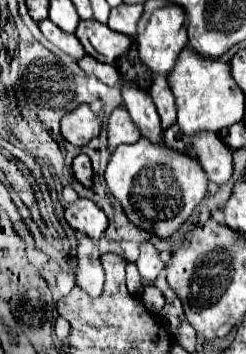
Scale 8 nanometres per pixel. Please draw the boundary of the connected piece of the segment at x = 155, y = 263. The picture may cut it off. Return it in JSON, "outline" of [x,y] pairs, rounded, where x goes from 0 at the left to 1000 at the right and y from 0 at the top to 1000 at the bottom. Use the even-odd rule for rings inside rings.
{"outline":[[[581,686],[565,703],[573,703],[573,720],[565,720],[565,732],[557,732],[565,777],[573,777],[581,794],[630,799],[638,777],[646,777],[654,760],[663,760],[663,737],[654,737],[638,703],[630,703],[614,686]]]}

